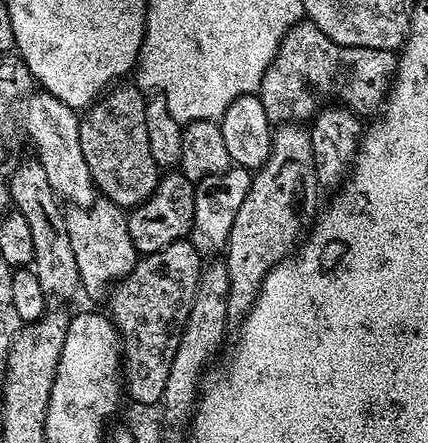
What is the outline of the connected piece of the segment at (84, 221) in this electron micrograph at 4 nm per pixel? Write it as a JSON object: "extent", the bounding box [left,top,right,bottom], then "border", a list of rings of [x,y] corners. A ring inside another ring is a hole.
{"extent":[65,199,140,297],"border":[[[105,199],[95,200],[86,208],[71,208],[65,214],[68,240],[72,243],[82,280],[81,288],[90,297],[98,297],[102,292],[103,296],[111,286],[134,270],[140,254],[132,243],[132,235],[128,235],[127,216],[127,210]]]}

